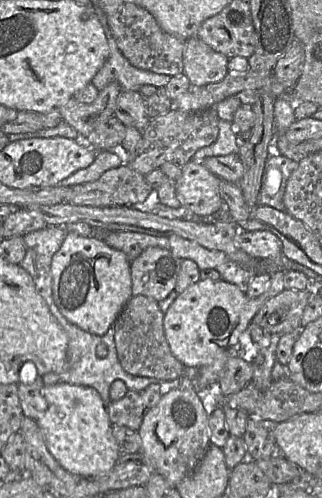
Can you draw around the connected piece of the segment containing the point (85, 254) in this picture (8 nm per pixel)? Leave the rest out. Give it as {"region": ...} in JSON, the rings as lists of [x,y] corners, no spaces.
{"region":[[[68,232],[60,249],[53,255],[52,264],[53,298],[62,315],[81,329],[103,336],[115,323],[132,295],[130,262],[126,254],[110,247],[97,236],[84,237]]]}

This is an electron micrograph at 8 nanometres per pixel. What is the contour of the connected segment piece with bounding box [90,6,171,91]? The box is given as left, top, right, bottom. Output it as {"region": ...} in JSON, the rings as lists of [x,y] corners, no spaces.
{"region":[[[96,6],[94,10],[105,30],[109,44],[109,55],[90,83],[99,91],[112,82],[117,82],[121,91],[139,91],[143,85],[154,85],[157,88],[165,87],[171,76],[131,65],[119,50],[104,12]]]}

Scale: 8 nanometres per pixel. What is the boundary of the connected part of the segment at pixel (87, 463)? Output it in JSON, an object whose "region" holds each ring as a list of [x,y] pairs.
{"region":[[[58,383],[43,386],[41,395],[48,407],[39,411],[34,421],[55,460],[68,472],[86,478],[108,473],[121,454],[112,433],[113,424],[98,391],[89,386]]]}

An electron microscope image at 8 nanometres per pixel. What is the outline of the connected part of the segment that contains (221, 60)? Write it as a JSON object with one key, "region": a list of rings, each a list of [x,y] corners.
{"region":[[[198,37],[185,40],[183,73],[191,86],[205,87],[221,81],[228,73],[229,58],[212,49]]]}

